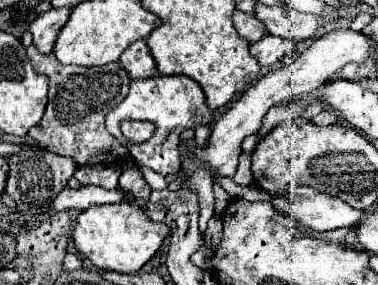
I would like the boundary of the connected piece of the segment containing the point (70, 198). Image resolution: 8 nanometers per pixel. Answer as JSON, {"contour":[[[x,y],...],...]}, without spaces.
{"contour":[[[86,185],[86,187],[78,187],[78,189],[70,189],[66,187],[58,199],[52,203],[50,213],[56,211],[68,211],[68,209],[88,209],[90,205],[104,205],[104,203],[128,203],[124,201],[126,195],[122,195],[122,191],[118,189],[104,189],[104,187],[94,187],[94,185]]]}

